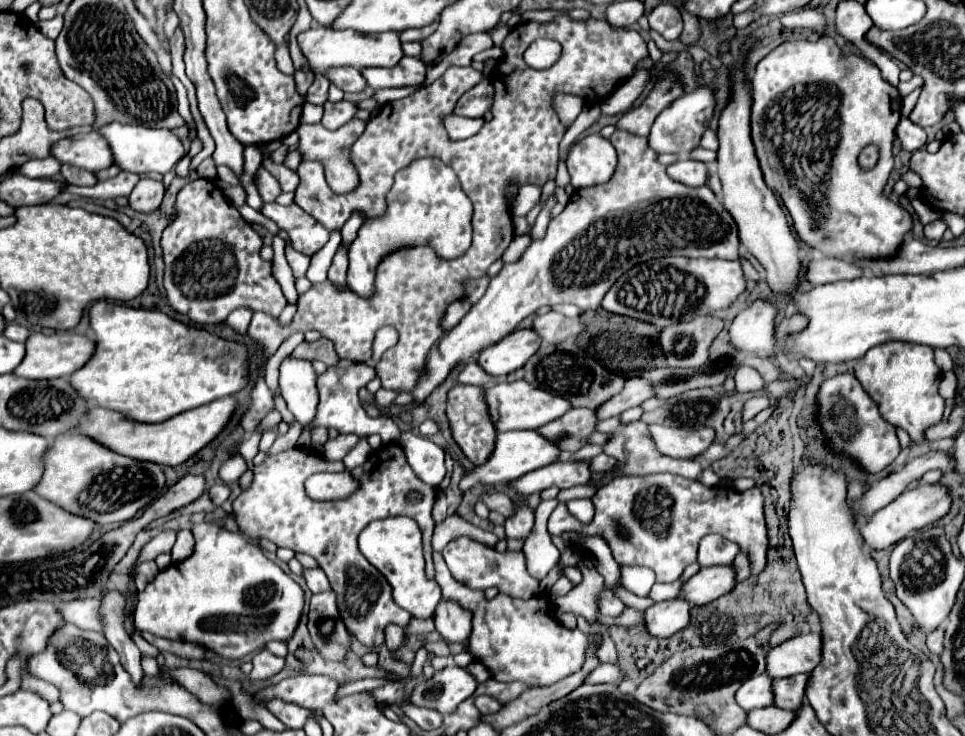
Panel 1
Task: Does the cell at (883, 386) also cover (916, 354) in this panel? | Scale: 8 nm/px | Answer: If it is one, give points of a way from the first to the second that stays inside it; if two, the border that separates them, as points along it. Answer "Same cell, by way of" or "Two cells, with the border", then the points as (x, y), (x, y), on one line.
Same cell, by way of (904, 369)

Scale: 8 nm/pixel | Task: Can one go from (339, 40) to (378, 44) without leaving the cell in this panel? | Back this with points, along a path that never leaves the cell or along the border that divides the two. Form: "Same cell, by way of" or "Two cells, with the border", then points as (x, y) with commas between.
Same cell, by way of (359, 45)

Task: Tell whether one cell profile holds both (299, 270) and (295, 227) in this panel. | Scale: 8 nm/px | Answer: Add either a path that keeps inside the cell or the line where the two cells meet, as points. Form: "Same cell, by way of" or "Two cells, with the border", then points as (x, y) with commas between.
Two cells, with the border (289, 244), (296, 251), (304, 253), (304, 255), (311, 256)

